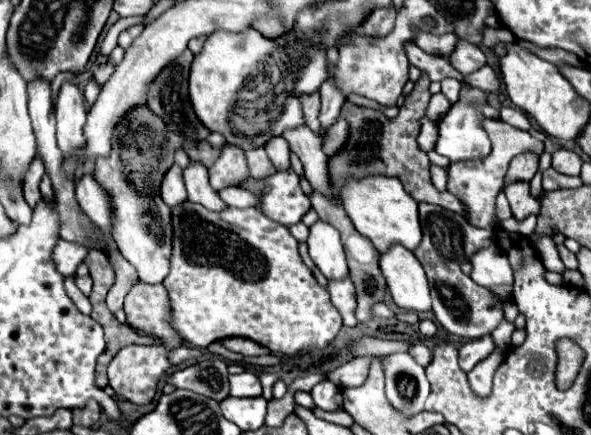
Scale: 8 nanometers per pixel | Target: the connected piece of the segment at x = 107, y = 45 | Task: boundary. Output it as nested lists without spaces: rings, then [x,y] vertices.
[[[143,16],[120,18],[108,31],[105,39],[103,40],[98,56],[109,56],[113,49],[118,45],[118,37],[124,29],[136,25],[143,24]]]

